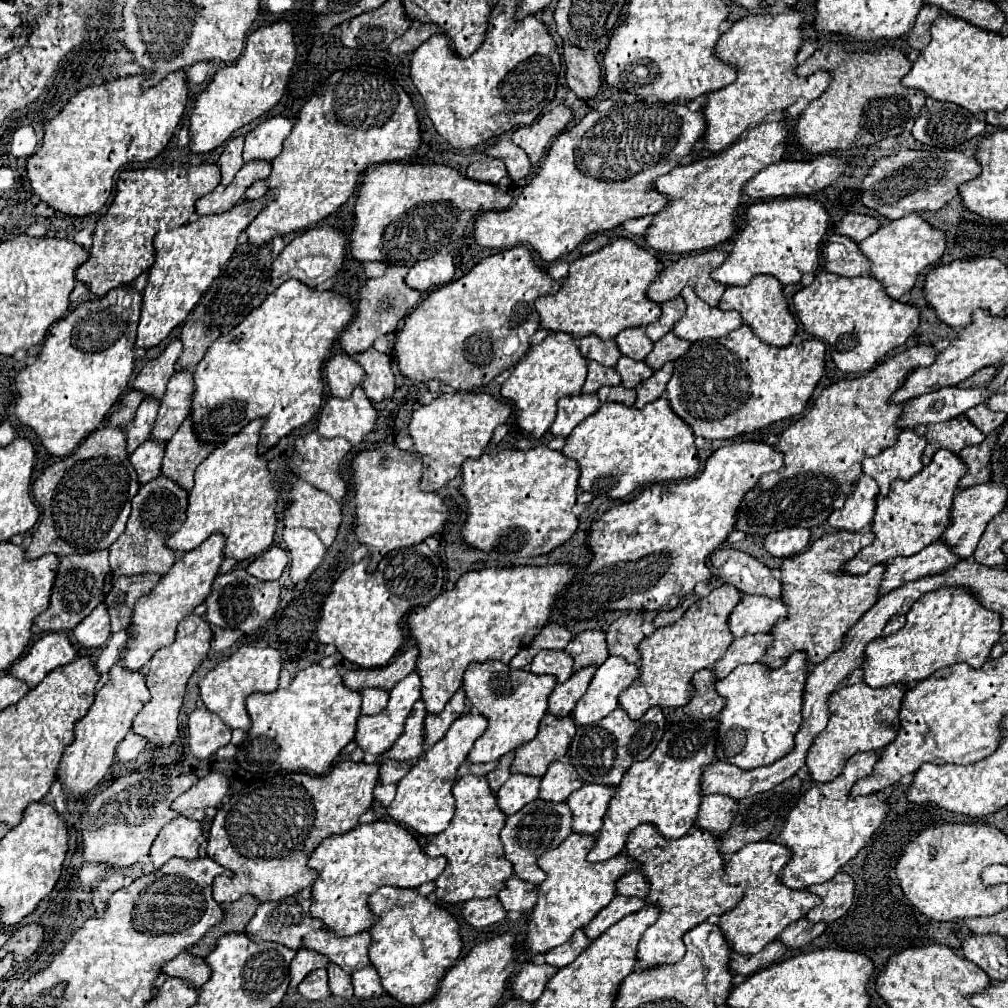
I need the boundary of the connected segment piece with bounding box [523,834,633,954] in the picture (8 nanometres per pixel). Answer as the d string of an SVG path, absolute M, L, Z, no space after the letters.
M571 834L559 848L545 852L537 860L537 866L545 872L545 880L537 886L539 896L531 910L527 938L523 942L529 954L545 954L567 942L575 930L587 926L589 920L593 920L593 916L615 896L615 880L623 876L623 872L633 870L631 862L627 862L623 854L607 862L587 862L587 852L591 850L593 842L595 836Z

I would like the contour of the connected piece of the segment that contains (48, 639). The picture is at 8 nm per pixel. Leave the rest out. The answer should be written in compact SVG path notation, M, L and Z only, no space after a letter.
M51 632L33 642L23 658L19 658L11 668L9 674L31 688L35 688L49 672L73 662L77 652L69 642L65 632Z

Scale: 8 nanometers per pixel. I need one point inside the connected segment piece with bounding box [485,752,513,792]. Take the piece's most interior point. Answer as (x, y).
(496, 777)

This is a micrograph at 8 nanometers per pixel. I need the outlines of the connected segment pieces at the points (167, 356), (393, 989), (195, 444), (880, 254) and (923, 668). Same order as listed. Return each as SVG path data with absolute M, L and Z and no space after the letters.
M173 340L165 352L143 366L143 370L137 374L133 382L133 390L141 392L143 396L151 396L159 400L163 396L163 390L167 386L167 380L175 374L175 362L183 350L181 340Z
M383 886L369 896L367 904L373 910L373 914L379 916L377 922L369 928L369 934L371 934L369 960L371 960L371 966L377 970L379 978L381 978L383 990L391 998L395 998L397 1002L401 1002L405 1006L423 1004L425 1000L429 1000L435 994L439 980L457 962L457 958L461 954L461 936L459 936L457 918L451 916L445 908L431 902L429 898L419 896L413 888L401 888L399 890L399 888Z
M185 420L165 446L161 474L181 488L191 490L195 468L213 452L213 448L215 446L201 444L191 428L191 420Z
M907 214L895 222L881 226L873 236L859 242L859 250L871 260L869 276L881 282L887 296L899 300L909 294L917 276L941 258L945 250L945 234L929 226L919 214Z
M941 588L939 592L929 592L923 594L907 612L907 622L905 626L889 636L877 638L867 644L865 654L863 654L863 682L871 688L879 686L889 686L889 684L911 684L929 678L935 670L957 664L957 662L967 662L971 668L981 668L983 662L987 660L993 644L1001 638L1001 620L997 612L985 610L973 596L971 592L963 592L963 588Z

